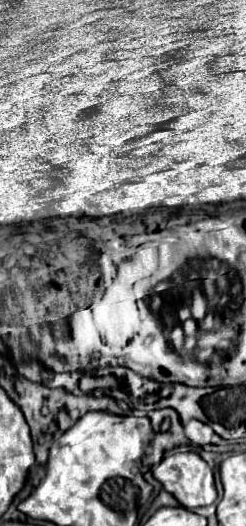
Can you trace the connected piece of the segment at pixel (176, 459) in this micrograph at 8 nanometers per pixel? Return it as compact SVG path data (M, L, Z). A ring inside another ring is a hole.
M193 451L173 453L155 469L153 477L171 493L185 509L211 505L217 499L211 467Z

